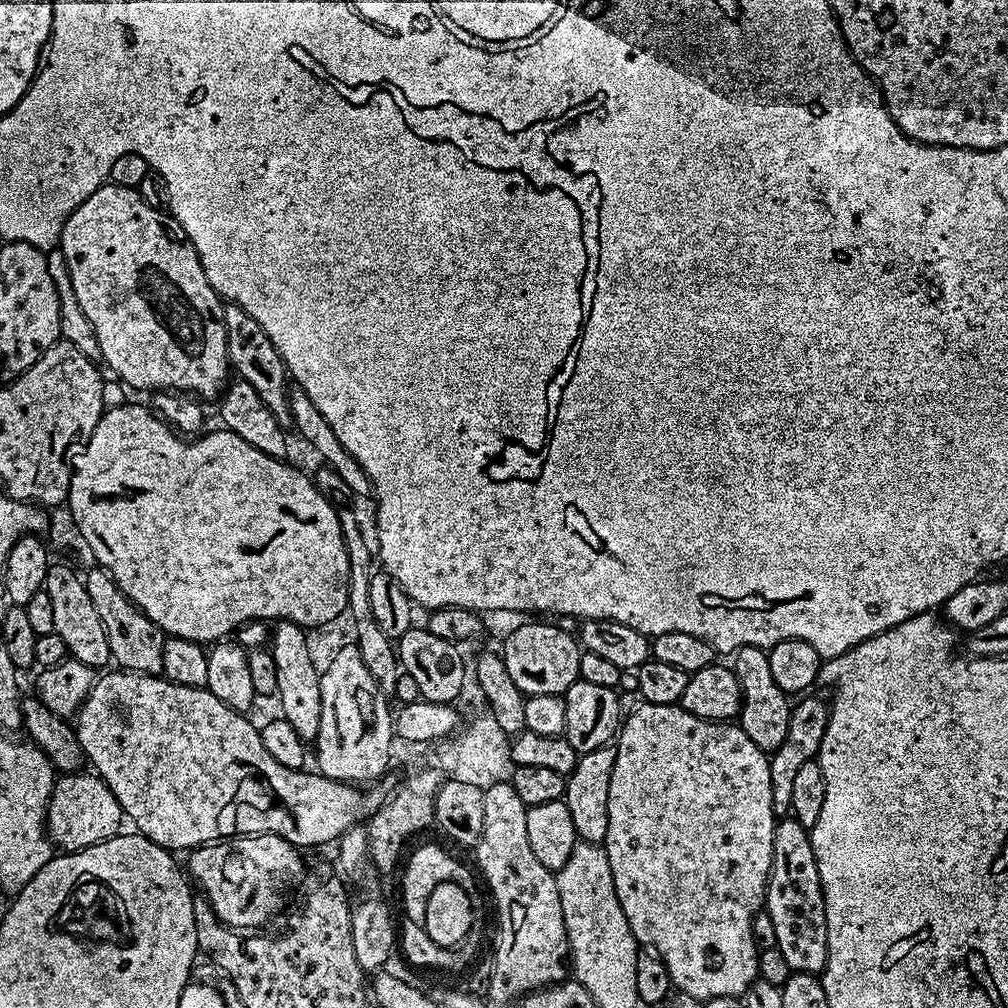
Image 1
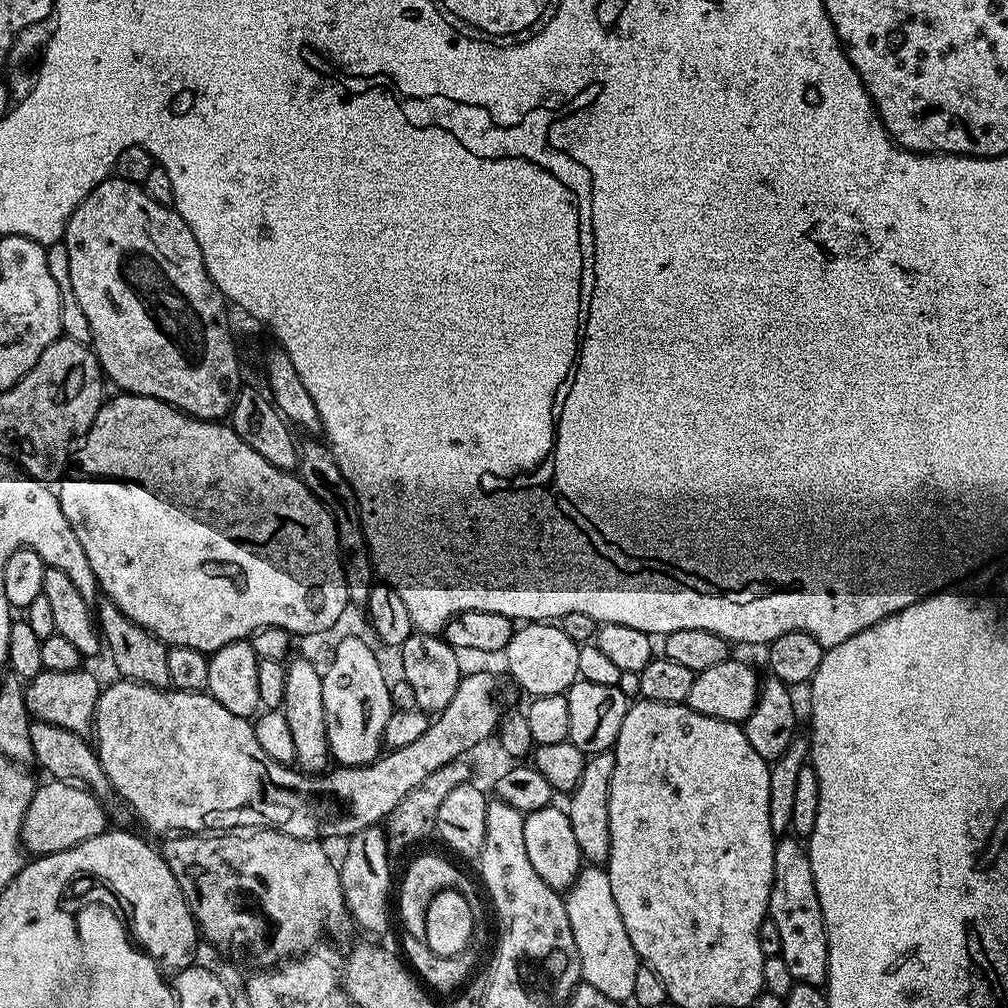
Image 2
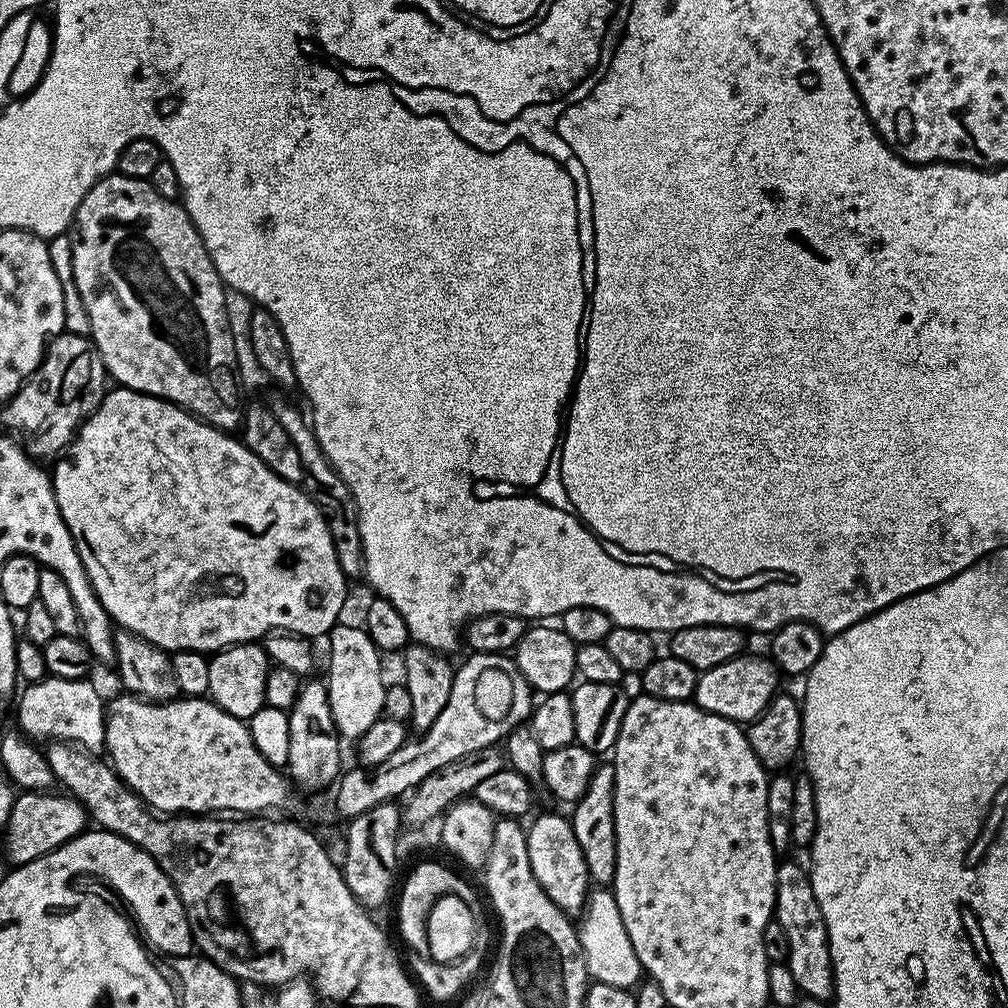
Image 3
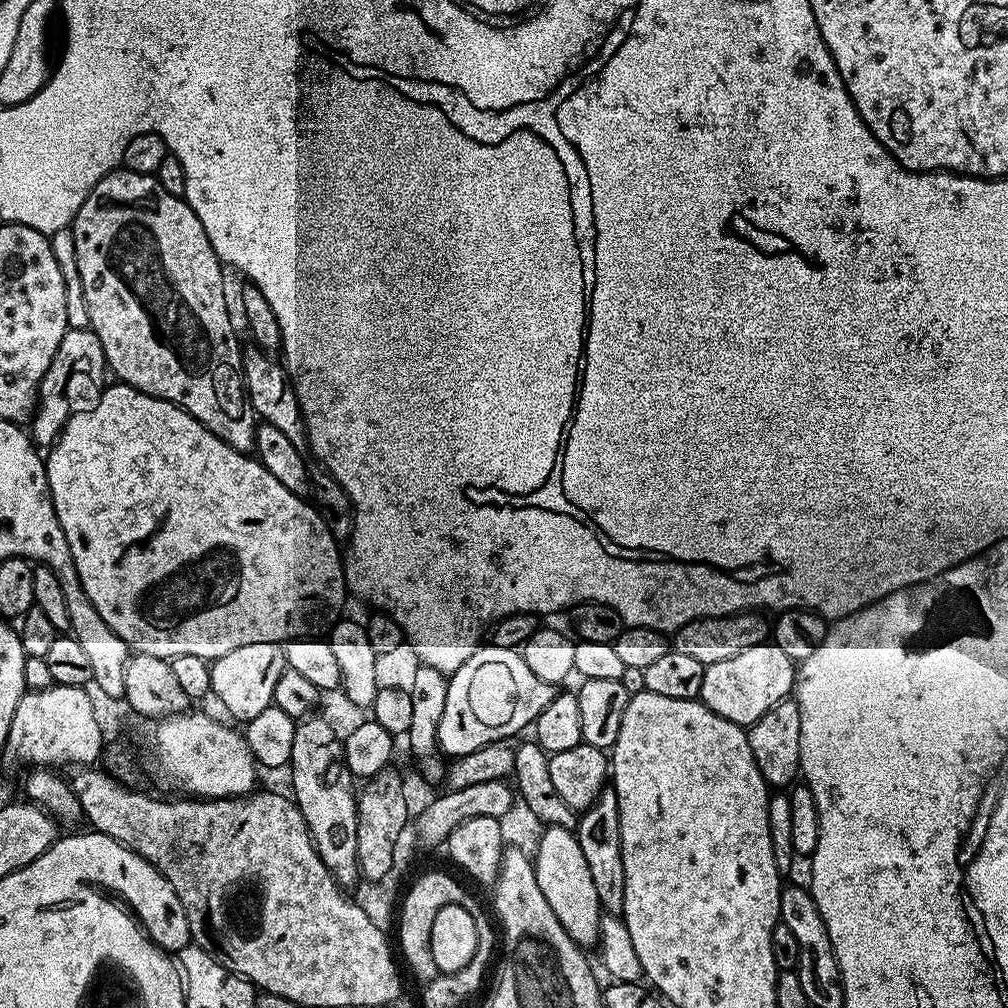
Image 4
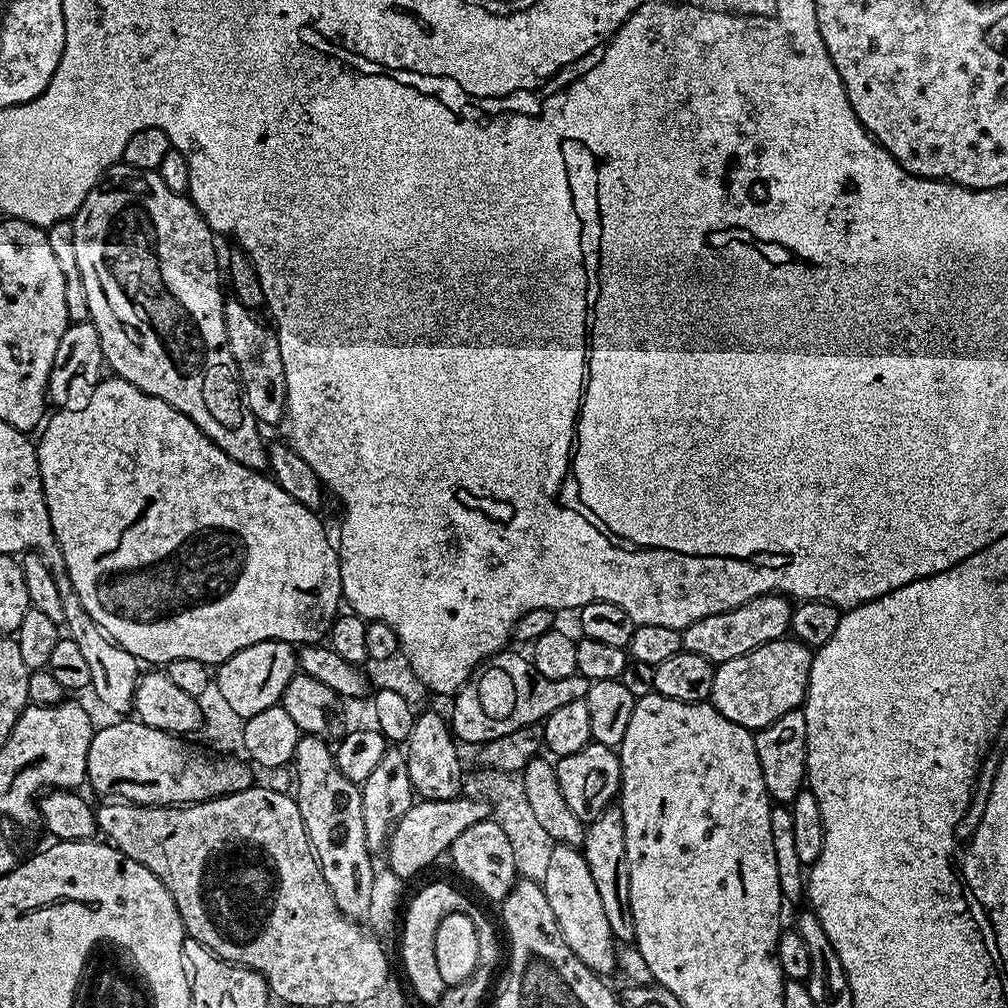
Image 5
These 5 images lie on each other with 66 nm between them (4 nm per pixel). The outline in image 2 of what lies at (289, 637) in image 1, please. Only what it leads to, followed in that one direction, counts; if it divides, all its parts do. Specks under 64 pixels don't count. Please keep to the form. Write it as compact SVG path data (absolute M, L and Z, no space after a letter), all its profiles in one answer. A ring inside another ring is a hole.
M308 660L287 661L284 669L285 690L282 711L294 738L299 771L320 774L329 767L330 753L326 738L326 710L322 706L322 672Z

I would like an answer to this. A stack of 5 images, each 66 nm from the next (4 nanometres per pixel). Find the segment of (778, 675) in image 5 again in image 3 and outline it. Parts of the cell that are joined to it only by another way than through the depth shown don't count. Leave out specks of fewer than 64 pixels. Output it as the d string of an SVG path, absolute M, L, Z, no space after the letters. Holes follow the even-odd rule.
M741 654L710 670L700 673L694 702L710 714L718 714L727 720L751 722L762 715L773 696L777 695L776 676L778 669L771 659Z

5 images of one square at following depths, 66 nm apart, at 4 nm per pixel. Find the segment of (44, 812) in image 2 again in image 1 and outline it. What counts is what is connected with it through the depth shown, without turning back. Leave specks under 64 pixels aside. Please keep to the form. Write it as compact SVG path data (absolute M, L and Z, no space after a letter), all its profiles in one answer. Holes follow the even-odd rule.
M88 770L60 774L55 777L52 786L52 797L48 800L46 813L46 835L57 849L64 852L77 852L83 848L94 846L98 842L108 840L121 831L120 823L125 823L126 817L118 798L106 786L106 782Z

